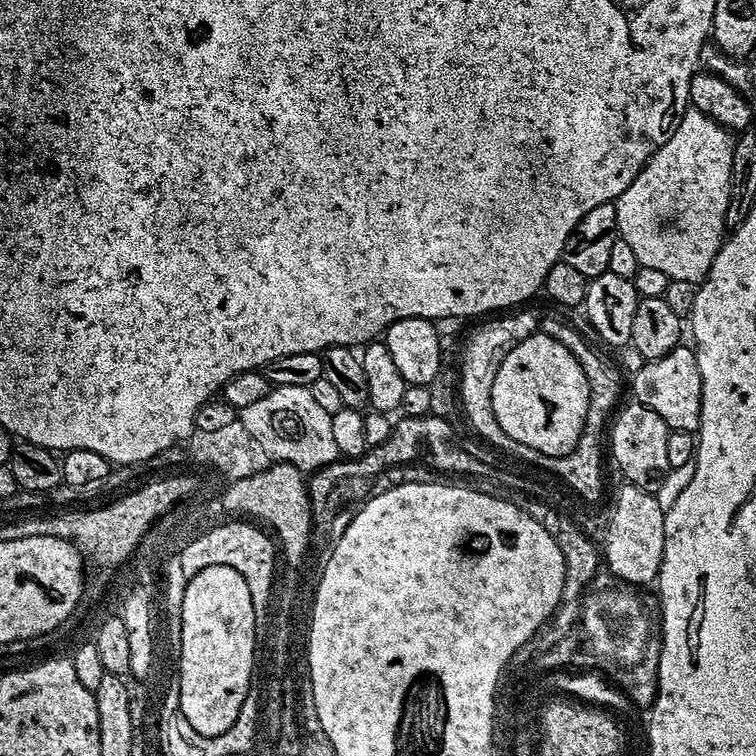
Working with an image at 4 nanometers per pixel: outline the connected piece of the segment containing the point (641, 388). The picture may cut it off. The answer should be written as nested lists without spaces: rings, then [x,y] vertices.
[[[678,346],[662,358],[644,360],[641,368],[632,376],[631,399],[646,406],[666,422],[674,432],[695,433],[702,414],[702,374],[698,370],[698,358],[691,347]]]

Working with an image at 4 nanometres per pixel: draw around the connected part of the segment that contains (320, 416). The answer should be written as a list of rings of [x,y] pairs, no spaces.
[[[269,387],[268,393],[258,398],[258,402],[239,409],[238,421],[256,446],[261,447],[273,461],[293,464],[301,470],[315,470],[341,459],[338,445],[334,443],[332,415],[314,402],[311,388]]]

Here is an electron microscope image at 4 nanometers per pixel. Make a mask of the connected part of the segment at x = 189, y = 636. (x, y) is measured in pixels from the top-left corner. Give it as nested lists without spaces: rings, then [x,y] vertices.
[[[215,564],[189,575],[181,606],[181,636],[178,663],[180,709],[194,729],[202,735],[220,735],[228,730],[242,710],[242,702],[249,699],[253,664],[256,658],[254,607],[250,590],[238,570]]]

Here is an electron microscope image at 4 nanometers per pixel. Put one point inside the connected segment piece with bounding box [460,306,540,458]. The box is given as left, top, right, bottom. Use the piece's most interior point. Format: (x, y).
(487, 346)

